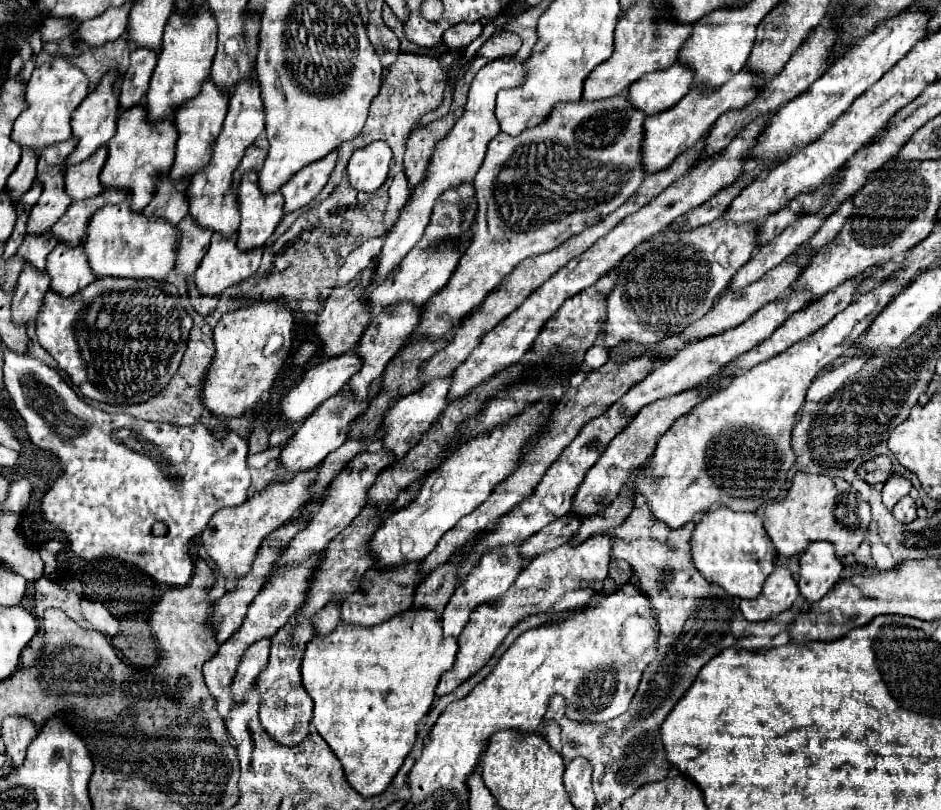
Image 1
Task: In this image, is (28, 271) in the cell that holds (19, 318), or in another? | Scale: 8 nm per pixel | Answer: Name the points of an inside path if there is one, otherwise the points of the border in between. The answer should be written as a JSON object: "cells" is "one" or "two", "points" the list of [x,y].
{"cells":"one","points":[[16,305]]}

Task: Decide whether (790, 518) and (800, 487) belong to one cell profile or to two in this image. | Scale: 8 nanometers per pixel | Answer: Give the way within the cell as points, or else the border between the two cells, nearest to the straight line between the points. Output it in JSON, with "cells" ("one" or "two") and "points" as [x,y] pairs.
{"cells":"one","points":[[798,503]]}

